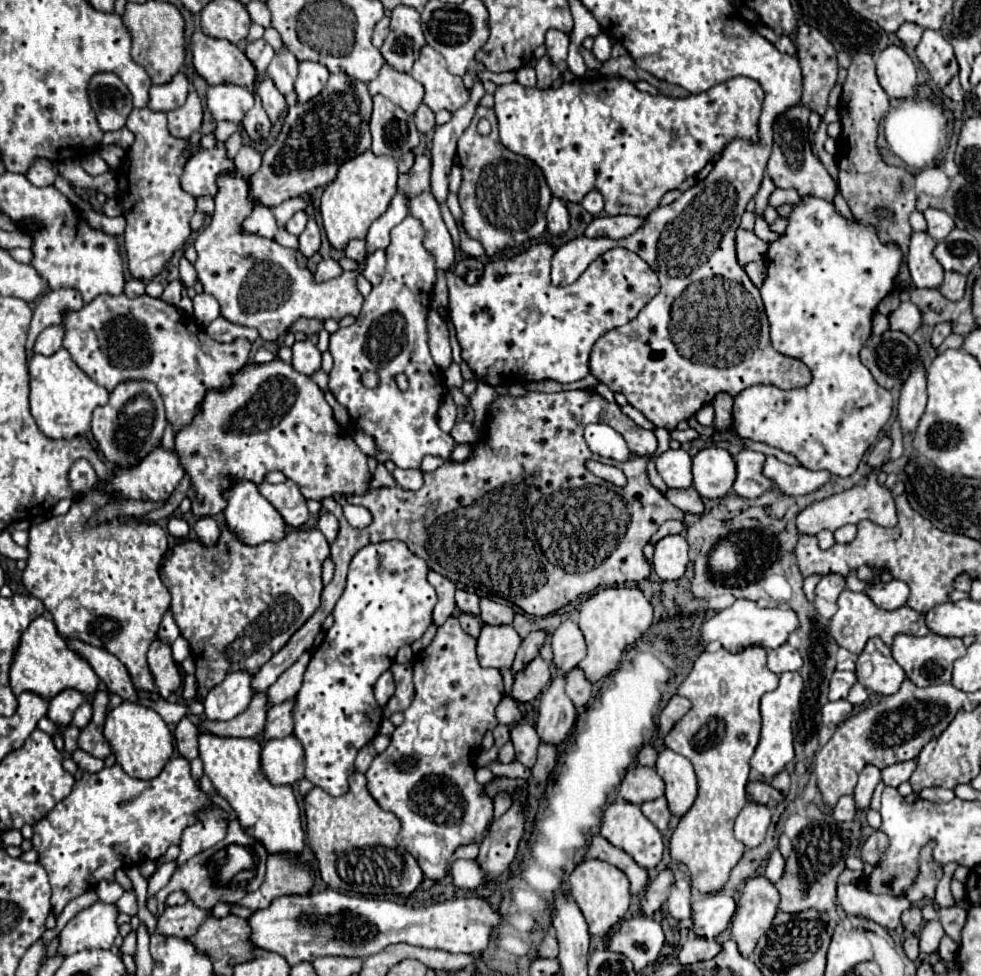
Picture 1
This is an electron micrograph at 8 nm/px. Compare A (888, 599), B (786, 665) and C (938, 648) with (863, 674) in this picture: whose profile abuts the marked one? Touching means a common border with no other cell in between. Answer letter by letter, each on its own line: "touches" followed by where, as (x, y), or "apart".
A: apart
B: apart
C: touches (897, 662)

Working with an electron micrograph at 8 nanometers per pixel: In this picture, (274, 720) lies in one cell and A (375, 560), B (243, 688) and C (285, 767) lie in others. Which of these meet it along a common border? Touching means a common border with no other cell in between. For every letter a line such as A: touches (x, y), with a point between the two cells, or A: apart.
A: touches (291, 715)
B: apart
C: touches (278, 737)

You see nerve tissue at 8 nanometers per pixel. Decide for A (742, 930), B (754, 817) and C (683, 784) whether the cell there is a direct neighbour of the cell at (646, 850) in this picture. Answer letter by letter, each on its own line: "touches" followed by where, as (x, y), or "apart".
A: apart
B: apart
C: apart

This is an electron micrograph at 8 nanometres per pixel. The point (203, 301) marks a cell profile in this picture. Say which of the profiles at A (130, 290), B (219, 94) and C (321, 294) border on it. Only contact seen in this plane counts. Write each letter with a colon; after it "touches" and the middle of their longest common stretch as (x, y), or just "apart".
A: apart
B: apart
C: touches (215, 299)

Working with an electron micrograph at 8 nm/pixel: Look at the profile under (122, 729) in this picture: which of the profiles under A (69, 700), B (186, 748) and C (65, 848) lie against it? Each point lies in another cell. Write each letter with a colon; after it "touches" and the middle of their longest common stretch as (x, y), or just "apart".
A: apart
B: touches (174, 740)
C: touches (144, 779)

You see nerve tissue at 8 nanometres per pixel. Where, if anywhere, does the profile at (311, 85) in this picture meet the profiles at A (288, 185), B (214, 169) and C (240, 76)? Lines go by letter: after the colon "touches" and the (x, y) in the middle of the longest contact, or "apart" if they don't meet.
A: touches (316, 95)
B: apart
C: apart

